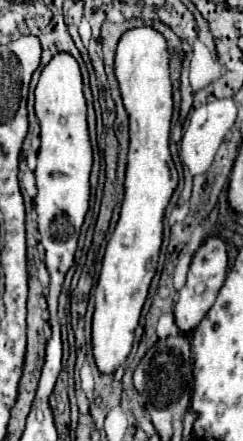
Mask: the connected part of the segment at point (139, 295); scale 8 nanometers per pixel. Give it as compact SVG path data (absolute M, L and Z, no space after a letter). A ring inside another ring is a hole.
M152 27L126 31L116 49L114 71L120 83L124 107L130 115L130 151L120 219L106 245L102 271L94 291L96 305L92 319L92 351L102 373L114 373L132 349L134 329L138 327L140 313L148 297L148 287L156 273L164 213L178 185L178 175L174 177L172 173L172 155L168 149L172 85L164 37Z

